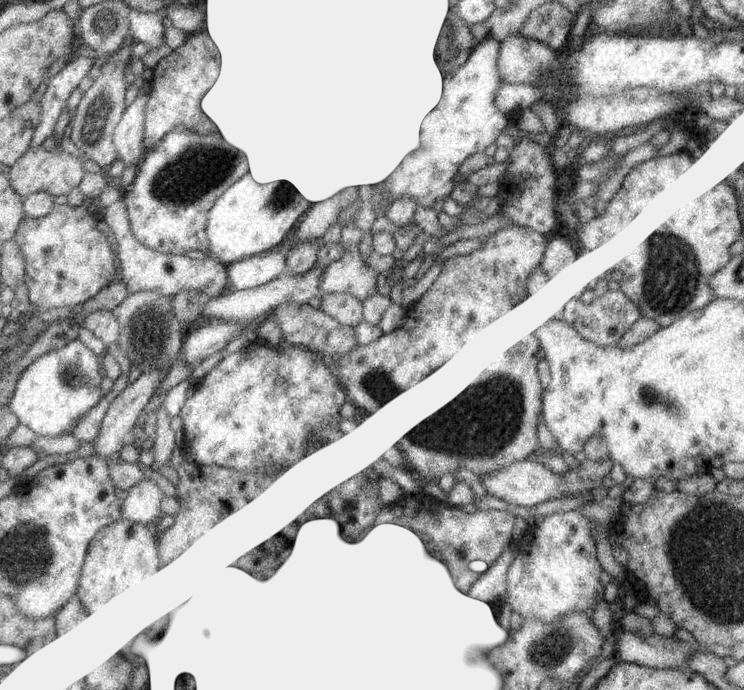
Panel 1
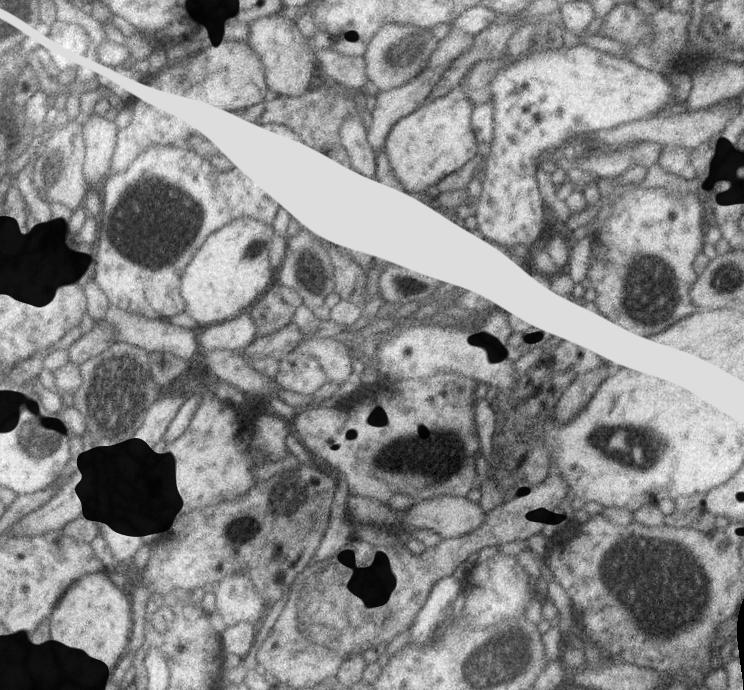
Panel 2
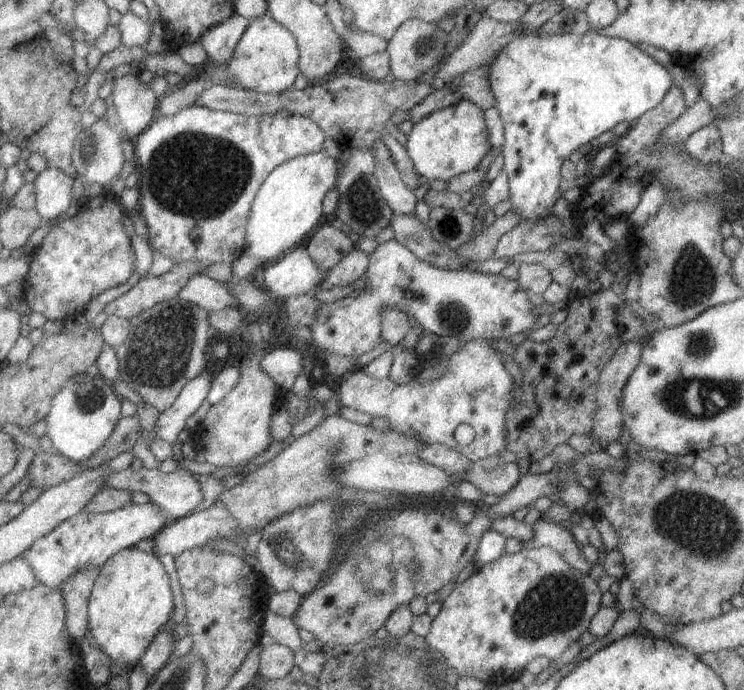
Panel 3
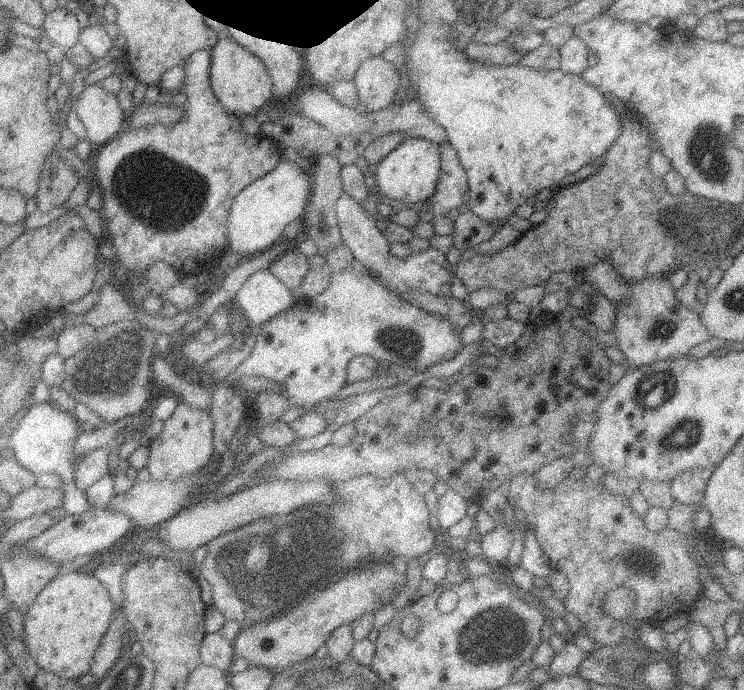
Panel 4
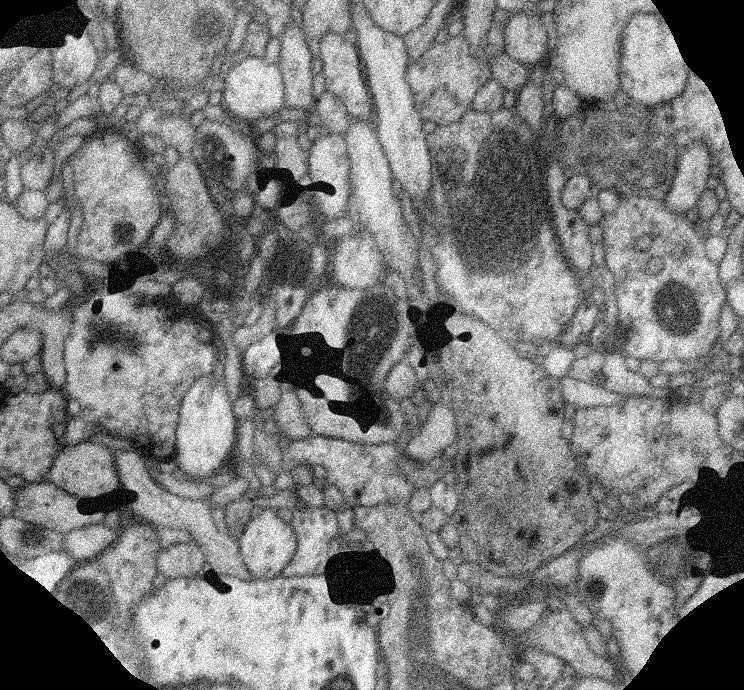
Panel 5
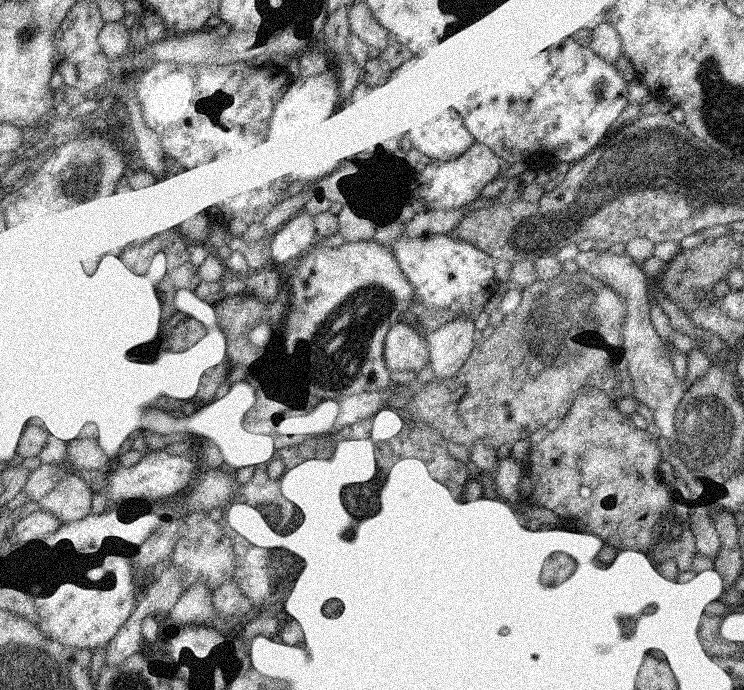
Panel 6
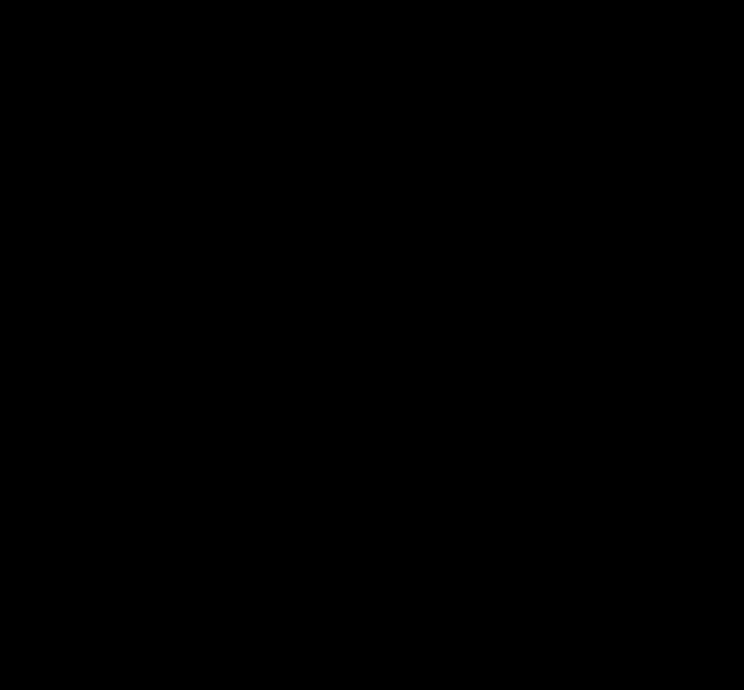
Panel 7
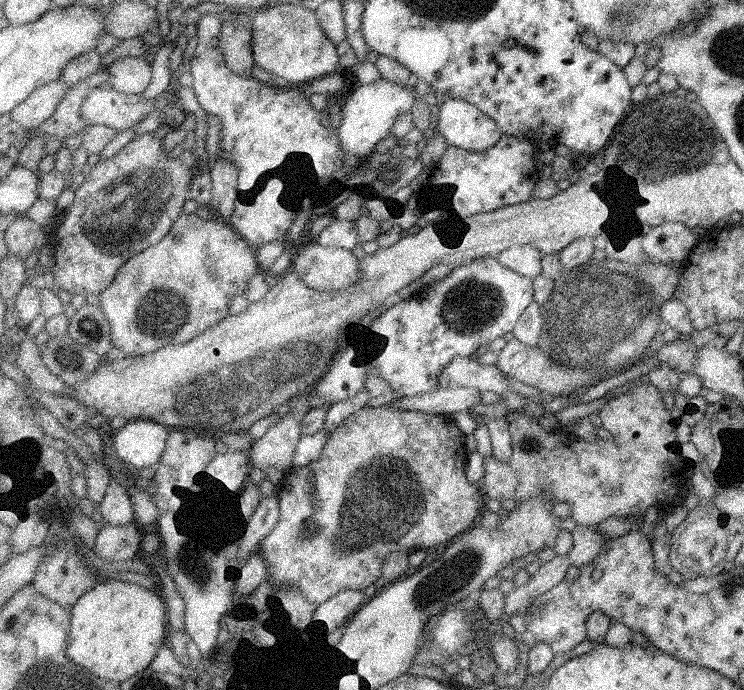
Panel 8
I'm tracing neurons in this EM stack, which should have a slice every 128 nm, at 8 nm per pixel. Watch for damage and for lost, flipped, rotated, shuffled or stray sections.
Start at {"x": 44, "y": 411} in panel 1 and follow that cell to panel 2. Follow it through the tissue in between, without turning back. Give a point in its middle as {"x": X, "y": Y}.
{"x": 30, "y": 453}

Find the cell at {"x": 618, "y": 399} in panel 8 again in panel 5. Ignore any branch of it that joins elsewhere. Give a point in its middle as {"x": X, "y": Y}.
{"x": 638, "y": 451}

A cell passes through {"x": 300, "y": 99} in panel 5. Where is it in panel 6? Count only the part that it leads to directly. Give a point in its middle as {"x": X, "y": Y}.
{"x": 92, "y": 454}

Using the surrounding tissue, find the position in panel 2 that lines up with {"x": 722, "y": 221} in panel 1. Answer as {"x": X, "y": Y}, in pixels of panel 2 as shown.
{"x": 686, "y": 233}

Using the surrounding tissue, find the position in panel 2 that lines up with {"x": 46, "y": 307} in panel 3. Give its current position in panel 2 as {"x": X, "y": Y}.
{"x": 0, "y": 349}

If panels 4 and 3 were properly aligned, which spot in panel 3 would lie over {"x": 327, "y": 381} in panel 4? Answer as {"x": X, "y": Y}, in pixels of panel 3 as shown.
{"x": 373, "y": 353}

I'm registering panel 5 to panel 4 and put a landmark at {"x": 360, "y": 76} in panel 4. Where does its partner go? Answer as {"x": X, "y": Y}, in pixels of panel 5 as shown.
{"x": 165, "y": 561}

